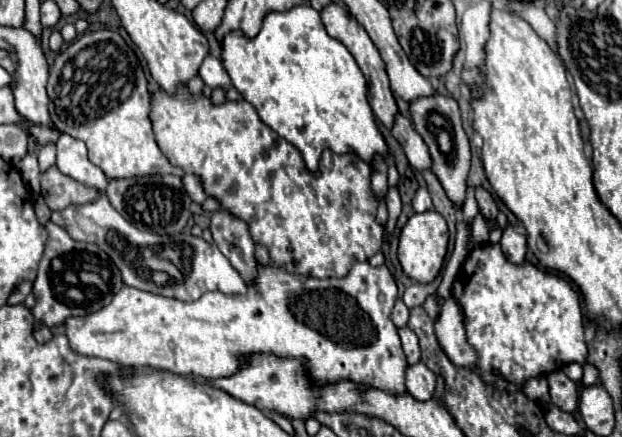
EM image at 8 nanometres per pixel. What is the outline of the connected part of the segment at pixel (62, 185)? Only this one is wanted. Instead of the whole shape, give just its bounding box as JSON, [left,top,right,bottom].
[41,166,101,212]

